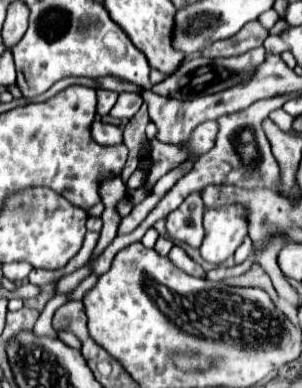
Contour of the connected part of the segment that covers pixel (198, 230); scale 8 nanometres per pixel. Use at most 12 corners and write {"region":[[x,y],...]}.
{"region":[[201,191],[169,213],[173,241],[199,247],[205,229]]}

